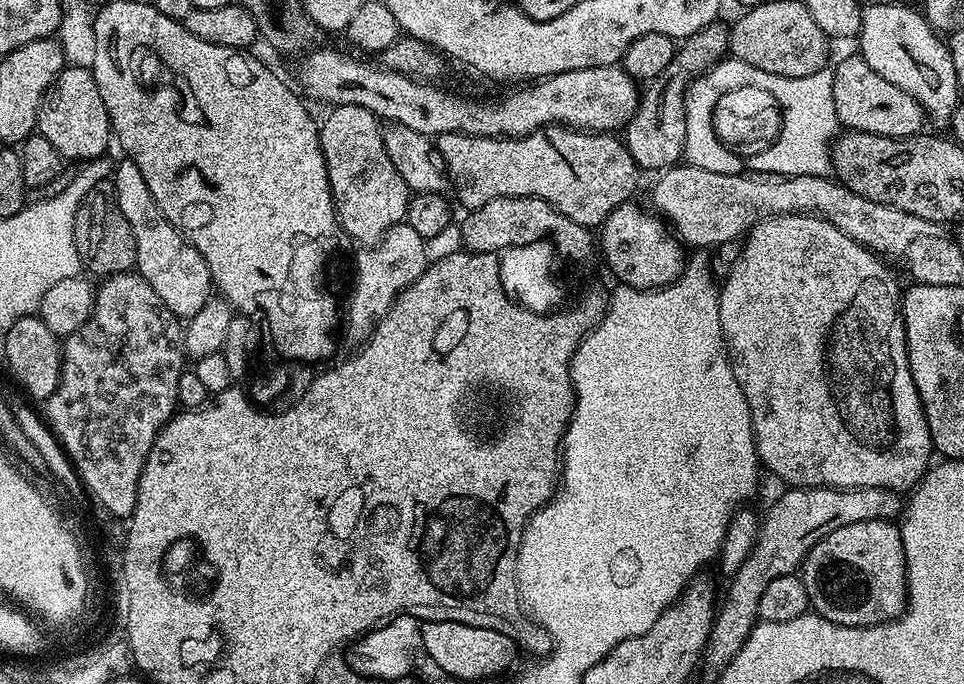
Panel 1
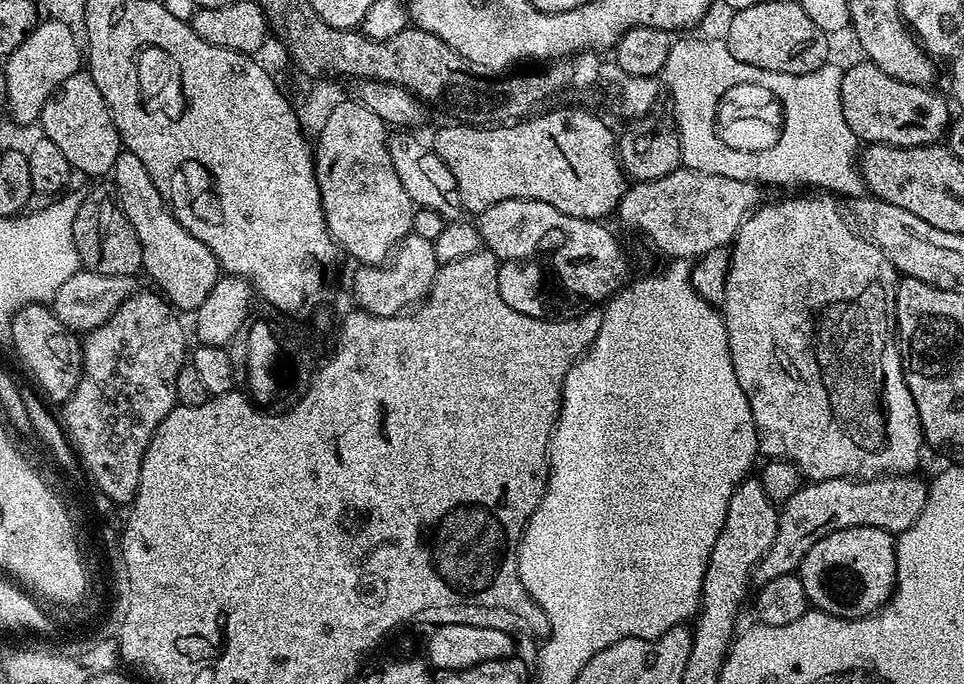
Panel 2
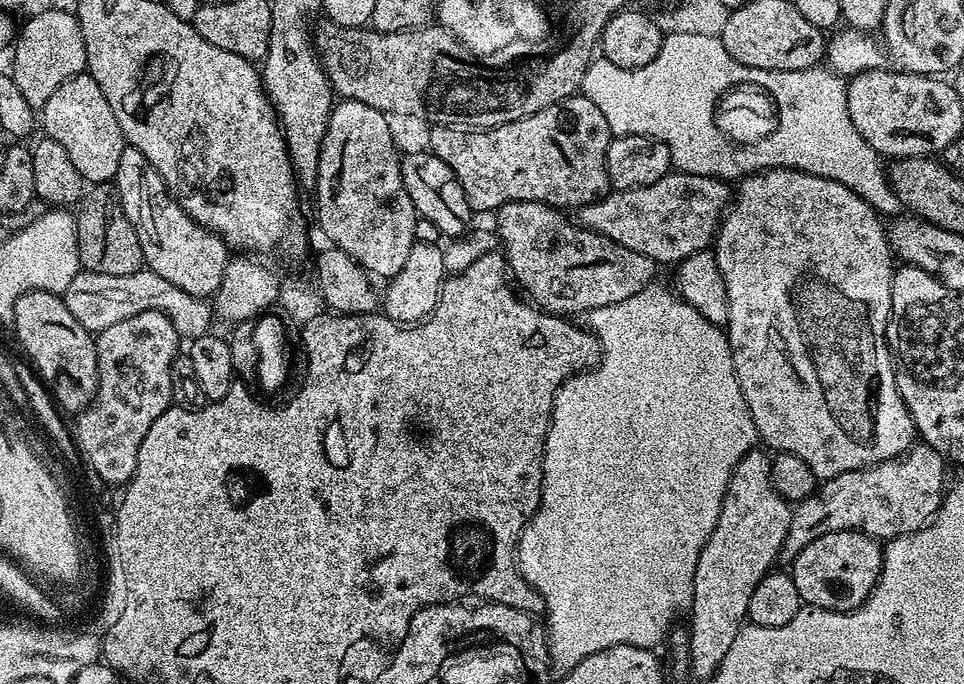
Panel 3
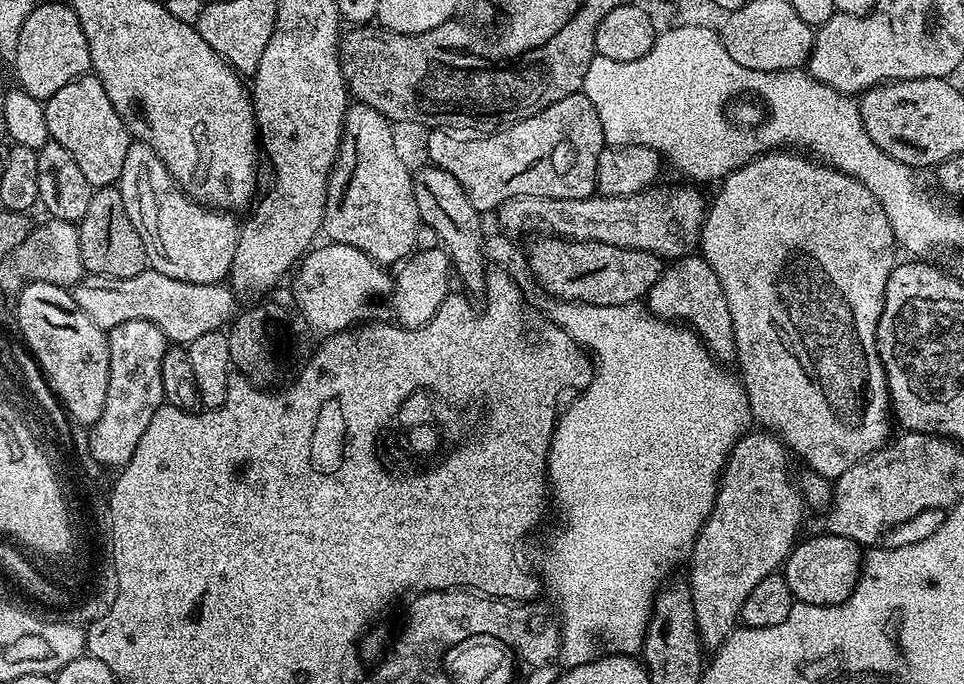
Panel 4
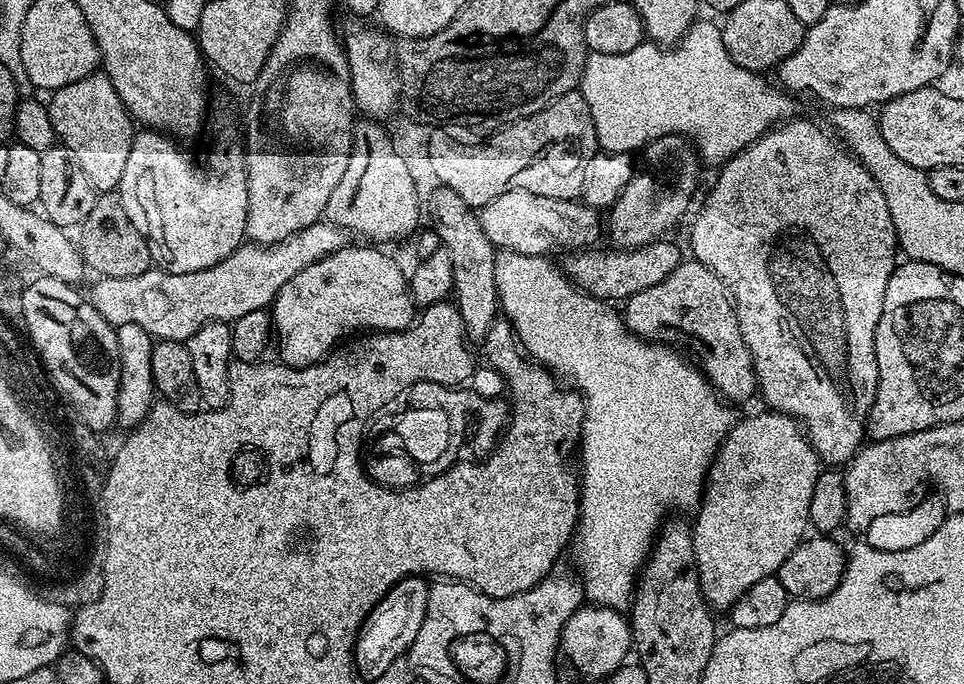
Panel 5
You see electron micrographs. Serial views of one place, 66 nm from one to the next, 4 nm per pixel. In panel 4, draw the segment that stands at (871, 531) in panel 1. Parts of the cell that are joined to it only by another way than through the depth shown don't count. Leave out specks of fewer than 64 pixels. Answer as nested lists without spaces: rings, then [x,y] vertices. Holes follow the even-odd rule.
[[[823,535],[812,536],[809,540],[801,539],[782,565],[784,581],[790,586],[793,597],[802,604],[813,604],[814,606],[841,604],[846,602],[846,598],[850,598],[854,586],[860,581],[862,571],[861,545],[855,544],[850,538],[845,536]]]

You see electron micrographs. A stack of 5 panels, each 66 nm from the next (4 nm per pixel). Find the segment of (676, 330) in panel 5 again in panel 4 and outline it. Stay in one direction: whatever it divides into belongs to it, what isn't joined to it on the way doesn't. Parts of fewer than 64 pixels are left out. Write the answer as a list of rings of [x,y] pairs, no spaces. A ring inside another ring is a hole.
[[[689,254],[673,260],[665,267],[655,286],[646,297],[646,307],[654,316],[662,320],[679,322],[700,335],[704,345],[712,351],[713,356],[721,362],[732,362],[736,359],[734,326],[730,306],[726,306],[726,294],[718,274],[699,254]]]

